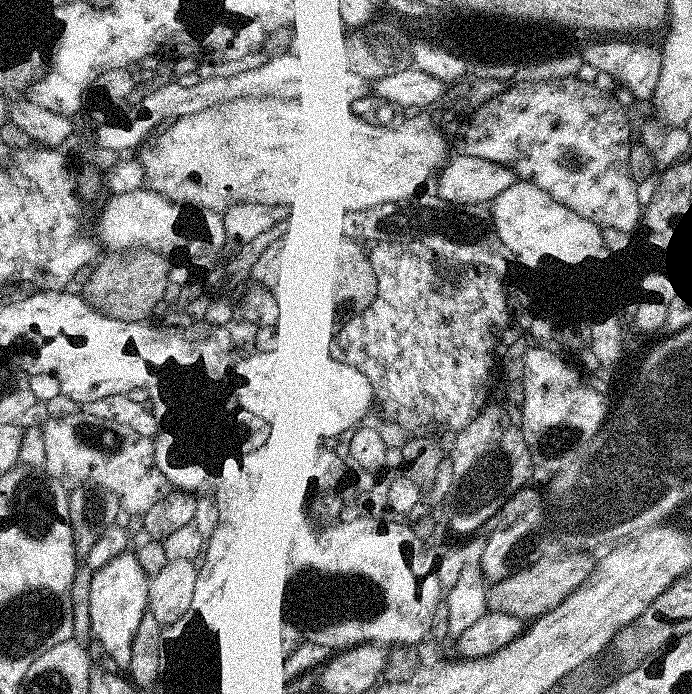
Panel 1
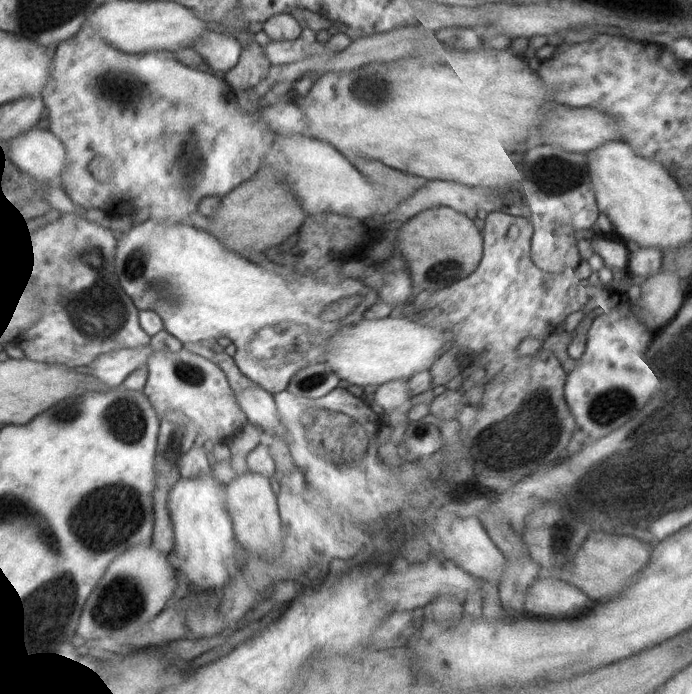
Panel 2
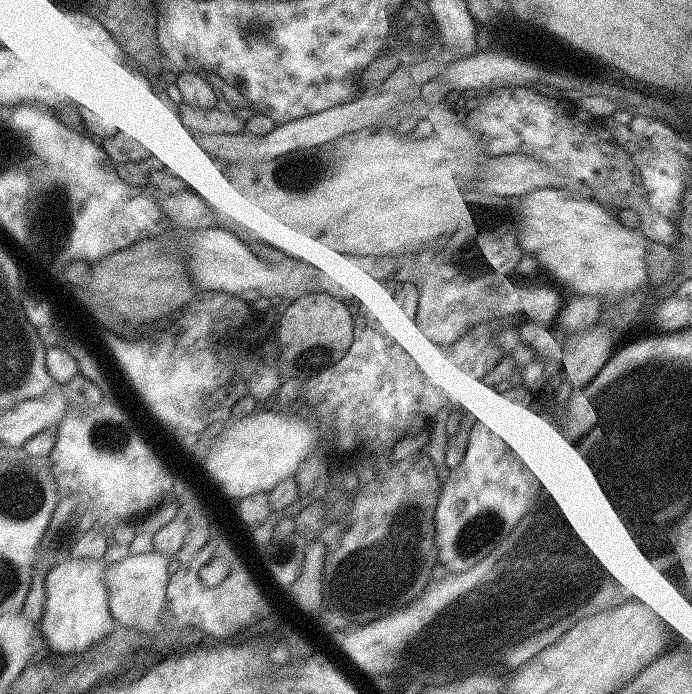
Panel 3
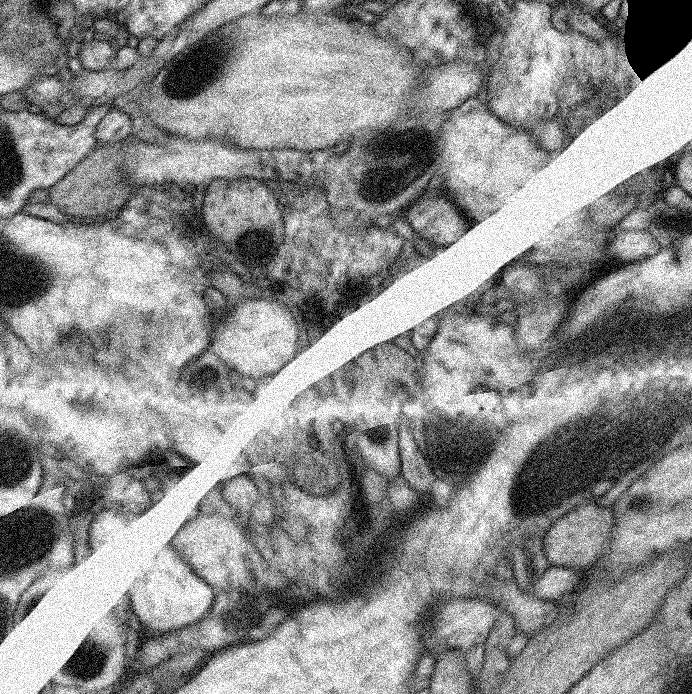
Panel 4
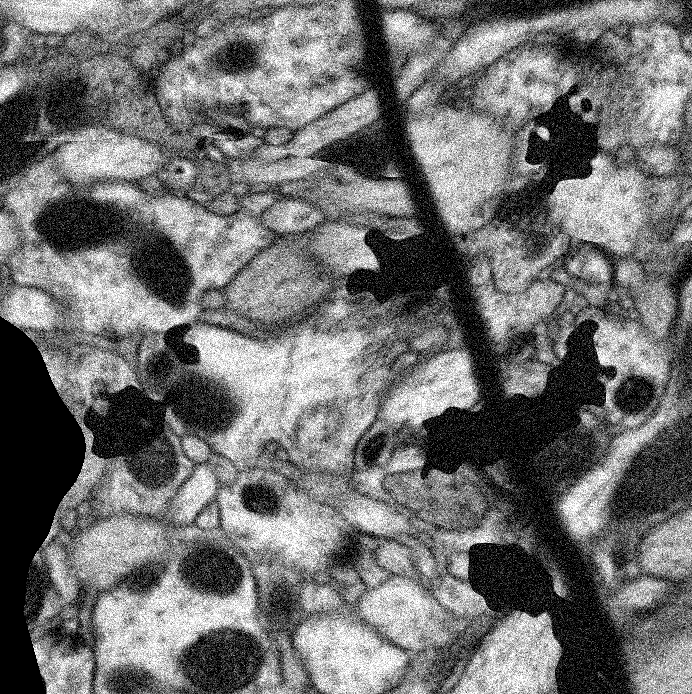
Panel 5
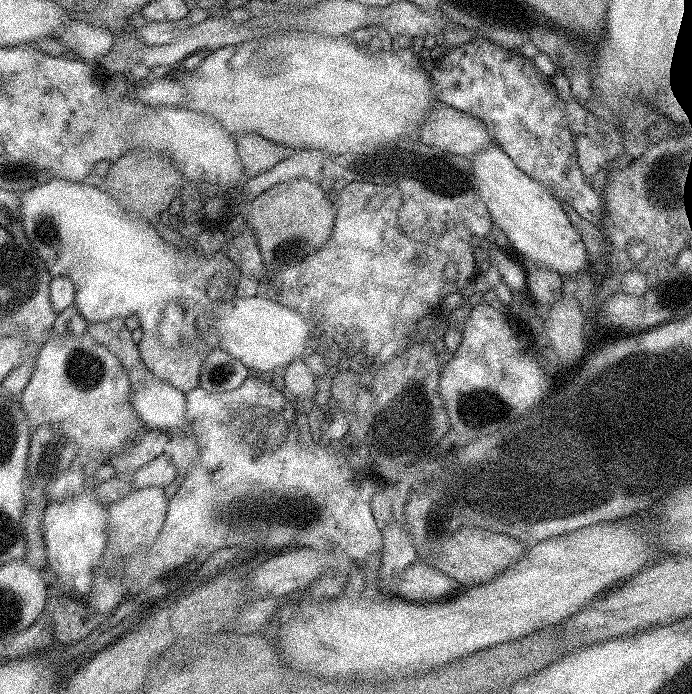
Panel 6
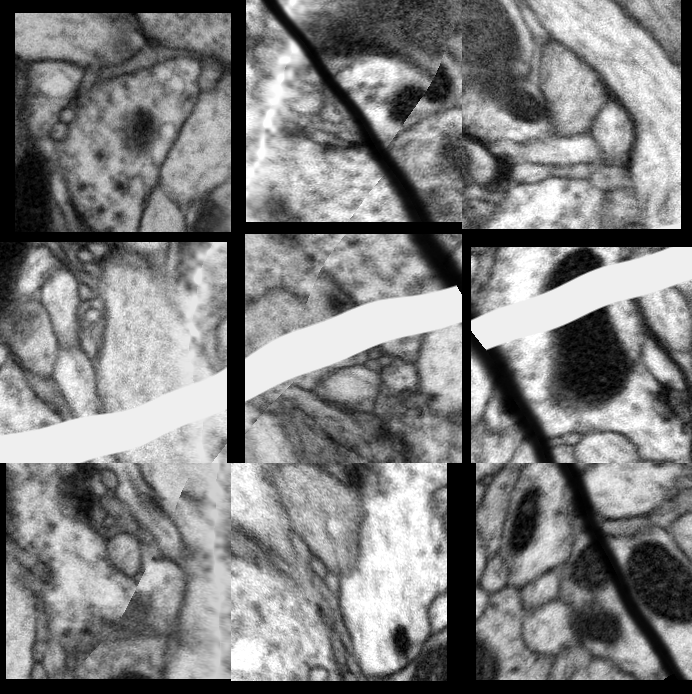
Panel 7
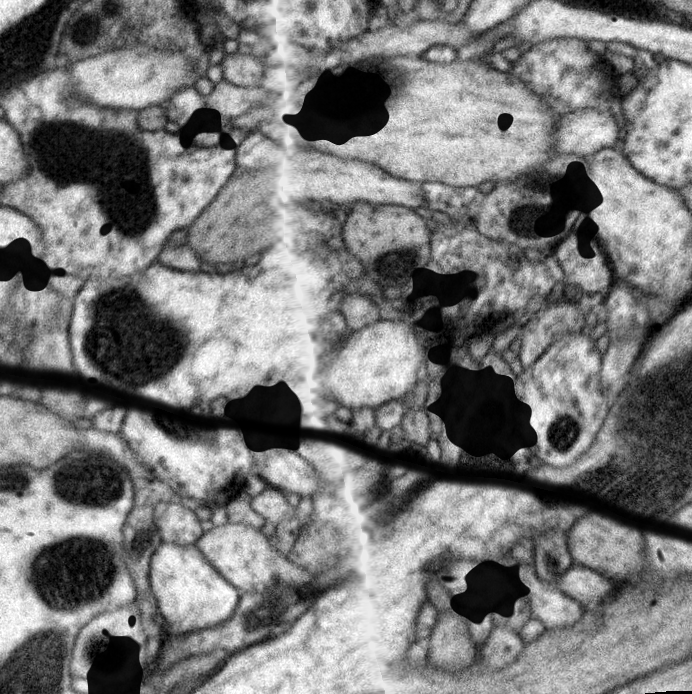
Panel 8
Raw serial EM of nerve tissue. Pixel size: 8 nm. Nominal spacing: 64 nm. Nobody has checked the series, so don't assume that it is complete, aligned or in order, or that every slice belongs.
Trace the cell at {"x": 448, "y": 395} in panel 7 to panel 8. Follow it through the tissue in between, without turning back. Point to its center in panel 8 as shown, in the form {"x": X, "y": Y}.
{"x": 385, "y": 360}

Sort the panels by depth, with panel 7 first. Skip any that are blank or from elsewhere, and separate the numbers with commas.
7, 1, 6, 2, 3, 5, 4, 8

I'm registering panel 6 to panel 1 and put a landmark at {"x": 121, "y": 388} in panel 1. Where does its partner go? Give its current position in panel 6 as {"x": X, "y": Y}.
{"x": 122, "y": 309}

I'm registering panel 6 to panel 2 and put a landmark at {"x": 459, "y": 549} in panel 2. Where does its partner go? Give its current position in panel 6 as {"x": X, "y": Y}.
{"x": 349, "y": 534}

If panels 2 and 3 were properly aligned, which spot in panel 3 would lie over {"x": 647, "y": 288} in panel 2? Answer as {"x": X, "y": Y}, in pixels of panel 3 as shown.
{"x": 572, "y": 344}

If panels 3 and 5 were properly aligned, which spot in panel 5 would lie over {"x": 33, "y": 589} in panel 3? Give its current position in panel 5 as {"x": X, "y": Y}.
{"x": 284, "y": 651}

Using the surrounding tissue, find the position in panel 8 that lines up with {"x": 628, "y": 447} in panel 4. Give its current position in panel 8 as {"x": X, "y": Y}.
{"x": 642, "y": 499}

